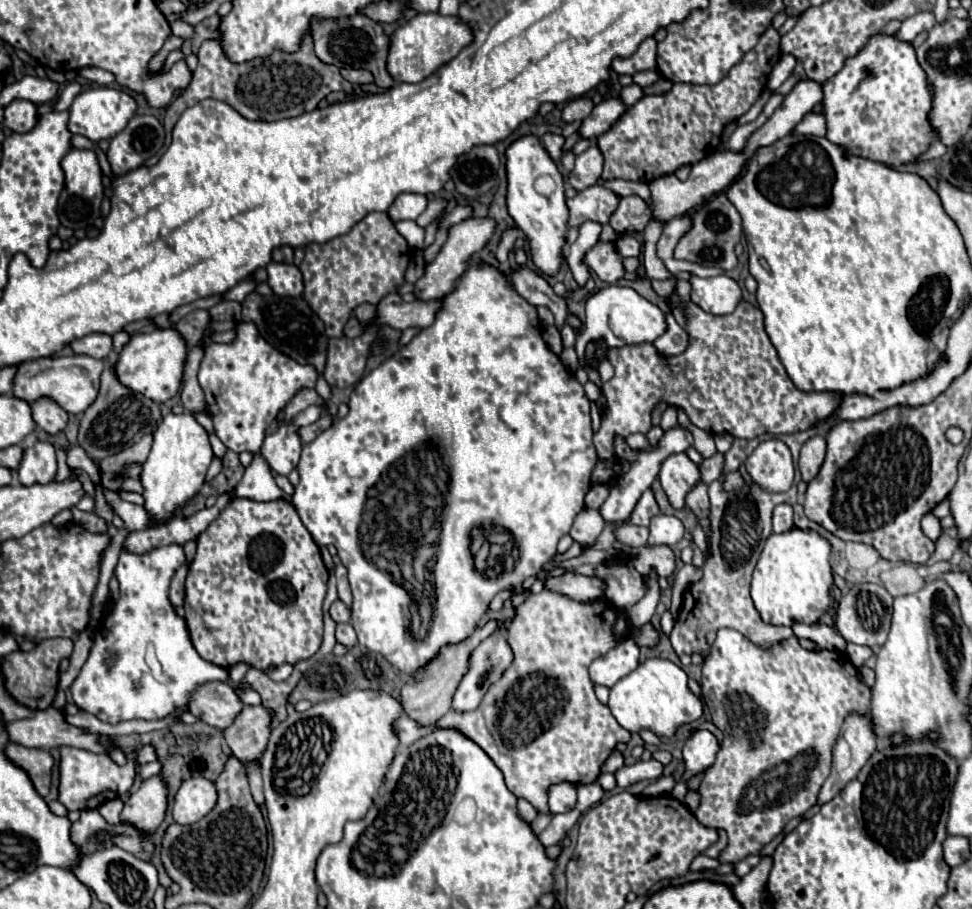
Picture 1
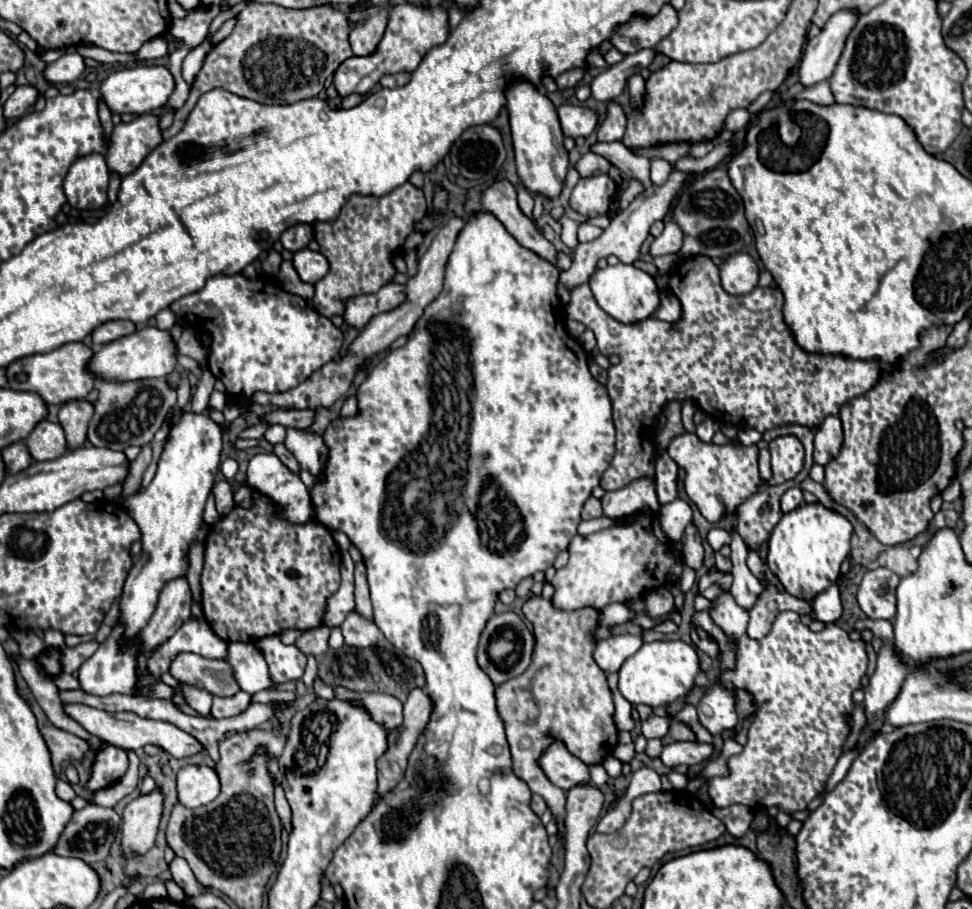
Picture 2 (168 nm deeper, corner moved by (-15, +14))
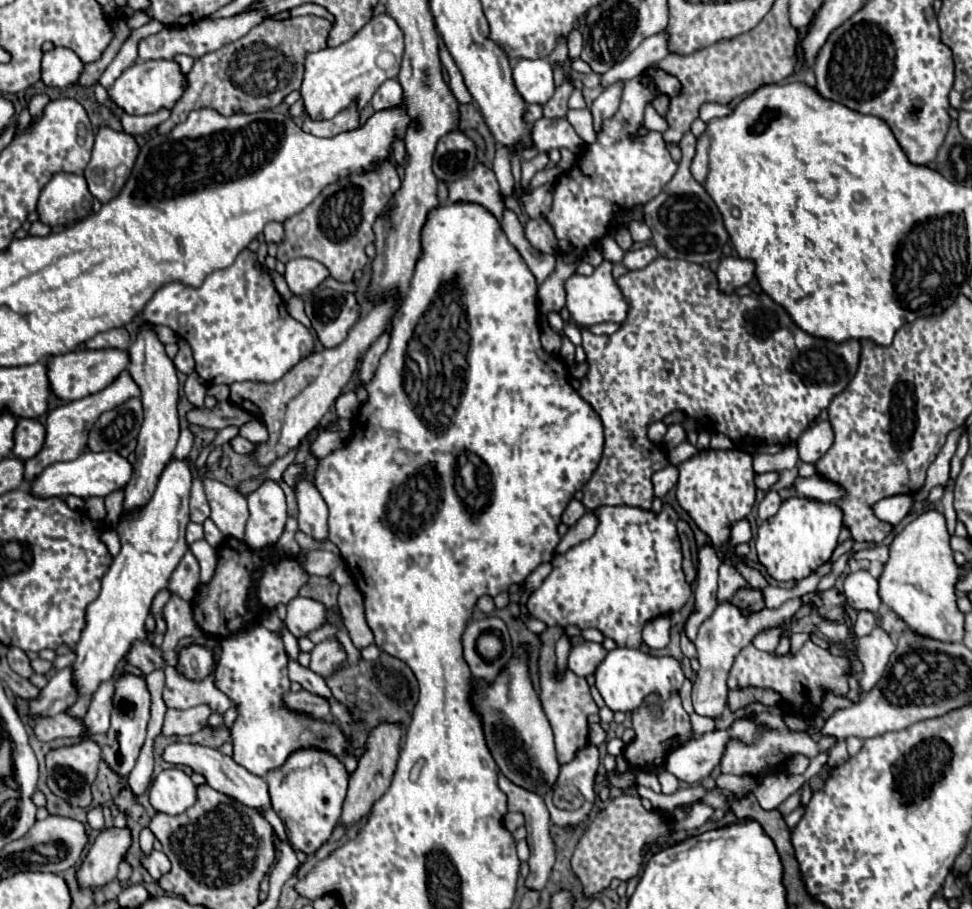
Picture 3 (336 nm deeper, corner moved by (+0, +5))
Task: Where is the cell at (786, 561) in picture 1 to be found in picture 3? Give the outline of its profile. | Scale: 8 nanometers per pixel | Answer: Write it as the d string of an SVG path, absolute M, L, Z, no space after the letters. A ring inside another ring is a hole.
M791 497L783 501L781 509L759 527L755 541L759 563L777 581L801 581L809 577L831 559L843 527L841 517L841 509L833 503L809 501L805 497Z

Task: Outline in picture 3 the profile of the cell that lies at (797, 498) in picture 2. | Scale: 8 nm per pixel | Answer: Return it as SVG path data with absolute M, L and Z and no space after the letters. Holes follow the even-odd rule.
M767 491L765 499L759 503L759 519L761 521L767 521L769 517L773 517L779 511L781 503L783 501L781 501L781 497L779 497L777 491Z

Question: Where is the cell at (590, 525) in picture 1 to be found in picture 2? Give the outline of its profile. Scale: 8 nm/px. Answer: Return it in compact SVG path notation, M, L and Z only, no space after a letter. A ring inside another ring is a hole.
M590 496L582 508L582 518L584 520L590 520L590 518L600 518L602 516L602 504L598 498Z

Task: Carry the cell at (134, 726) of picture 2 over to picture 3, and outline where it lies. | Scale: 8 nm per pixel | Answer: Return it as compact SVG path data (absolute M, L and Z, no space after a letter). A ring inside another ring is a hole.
M171 743L163 749L163 761L171 763L171 765L187 765L193 771L205 775L207 785L217 789L219 793L225 793L237 801L241 801L243 805L255 807L255 809L263 809L263 807L271 807L269 805L269 793L267 793L267 783L263 777L257 777L253 773L249 773L245 767L237 765L233 761L233 757L223 755L217 749L211 747L203 747L203 745L193 745L193 743Z

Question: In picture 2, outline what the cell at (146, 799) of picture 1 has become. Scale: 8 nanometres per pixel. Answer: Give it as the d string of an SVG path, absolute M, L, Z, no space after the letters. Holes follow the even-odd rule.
M158 790L134 798L122 814L122 856L138 858L146 854L156 840L158 824L162 818L162 794Z

